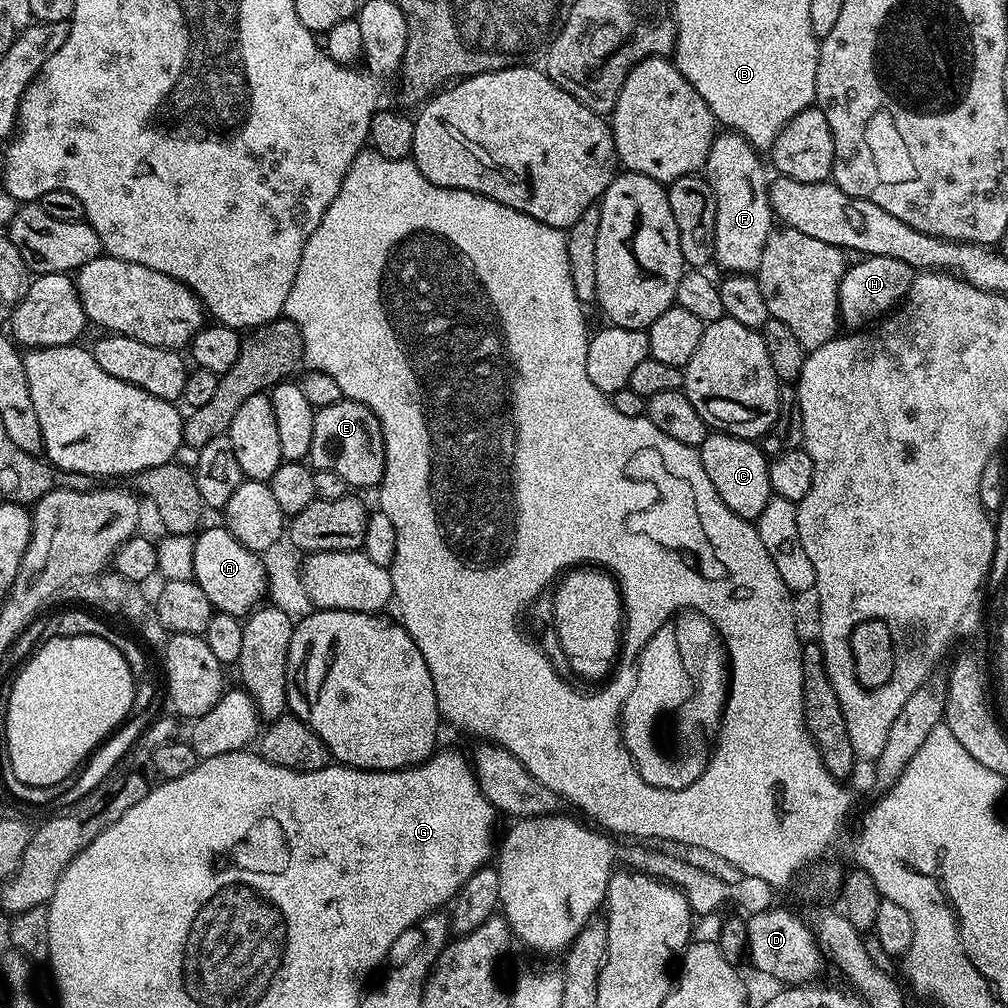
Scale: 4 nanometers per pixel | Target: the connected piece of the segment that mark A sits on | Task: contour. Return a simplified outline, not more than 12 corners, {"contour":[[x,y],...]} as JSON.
{"contour":[[227,527],[195,537],[192,575],[216,612],[244,618],[268,576]]}

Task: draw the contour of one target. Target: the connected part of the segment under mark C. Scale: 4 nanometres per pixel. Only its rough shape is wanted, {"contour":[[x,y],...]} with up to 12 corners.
{"contour":[[712,430],[698,451],[718,498],[755,522],[774,495],[759,443]]}

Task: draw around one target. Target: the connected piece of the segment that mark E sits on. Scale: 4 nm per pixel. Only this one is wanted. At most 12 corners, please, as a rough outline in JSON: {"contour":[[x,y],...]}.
{"contour":[[366,405],[317,408],[313,469],[349,489],[384,477],[384,435]]}

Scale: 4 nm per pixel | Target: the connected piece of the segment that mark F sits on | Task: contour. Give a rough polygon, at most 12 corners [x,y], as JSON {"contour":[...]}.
{"contour":[[713,136],[715,263],[752,274],[774,231],[757,149]]}

